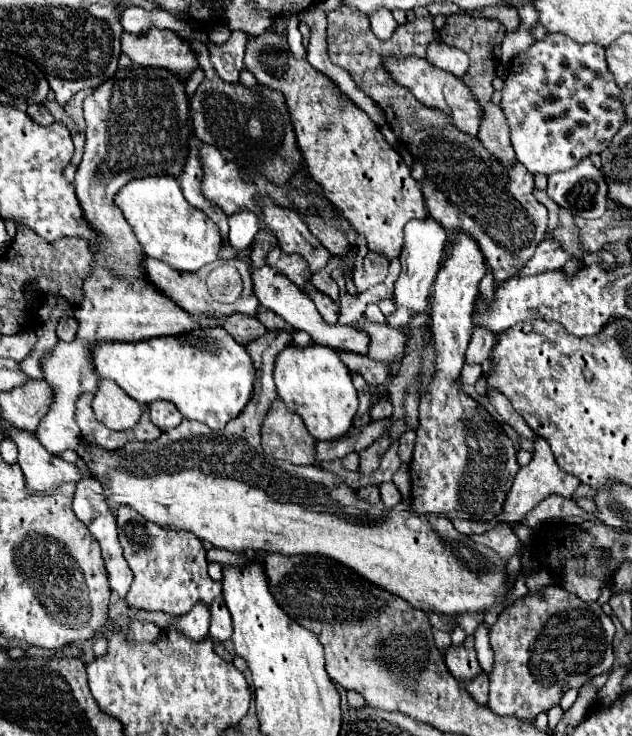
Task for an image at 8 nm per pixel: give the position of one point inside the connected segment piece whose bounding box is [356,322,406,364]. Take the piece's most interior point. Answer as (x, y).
(387, 343)

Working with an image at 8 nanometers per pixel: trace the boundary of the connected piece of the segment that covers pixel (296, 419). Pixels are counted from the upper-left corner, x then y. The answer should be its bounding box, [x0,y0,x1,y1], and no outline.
[260,398,314,464]

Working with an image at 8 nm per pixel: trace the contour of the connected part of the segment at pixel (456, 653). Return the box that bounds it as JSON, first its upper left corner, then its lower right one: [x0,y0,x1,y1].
[444,636,482,682]

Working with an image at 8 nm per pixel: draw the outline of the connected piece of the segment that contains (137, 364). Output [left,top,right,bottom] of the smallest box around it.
[92,326,254,430]

